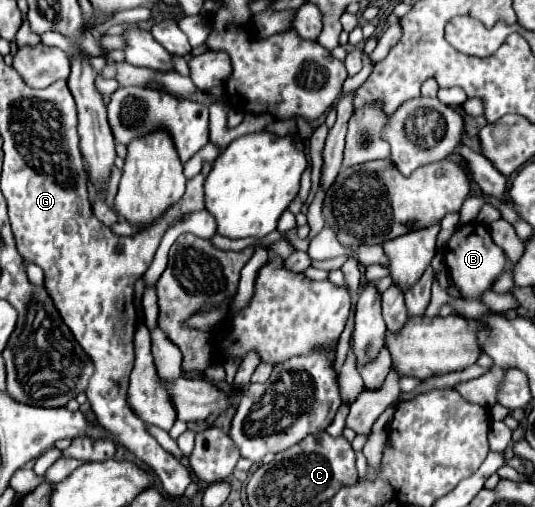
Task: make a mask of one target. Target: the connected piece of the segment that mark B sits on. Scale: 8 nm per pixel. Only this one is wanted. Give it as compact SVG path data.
M471 221L461 225L449 239L445 249L445 265L465 299L477 299L481 293L491 289L495 277L505 269L505 253L493 243L485 225Z

